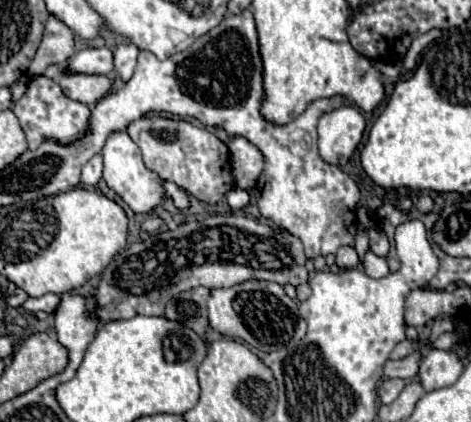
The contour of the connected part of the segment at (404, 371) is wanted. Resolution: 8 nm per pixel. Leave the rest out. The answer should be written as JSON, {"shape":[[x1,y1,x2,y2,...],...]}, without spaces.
{"shape":[[415,351,405,359,397,359,397,361,387,361,385,363,385,377,401,377,401,379,413,379,417,377,419,371,419,361,421,361,421,353]]}

